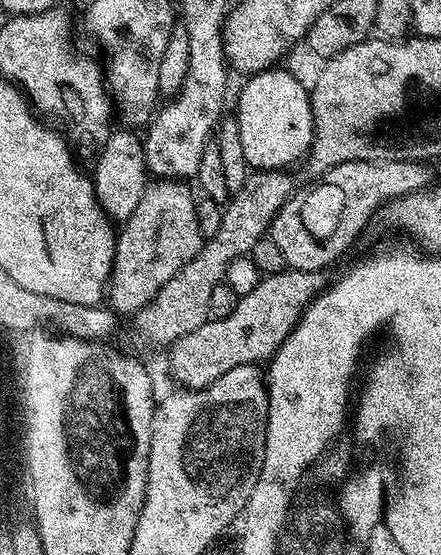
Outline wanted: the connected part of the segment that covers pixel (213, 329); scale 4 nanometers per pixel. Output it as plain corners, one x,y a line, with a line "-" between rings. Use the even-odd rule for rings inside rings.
292,269
261,277
251,293
238,298
235,309
231,309
227,317
210,317
195,332
187,333
172,343
167,351
170,373
181,382
178,384
182,388
198,391
219,381
223,373
239,369
239,365
264,364
272,359
285,338
293,332
309,304
325,290
325,277
325,271

